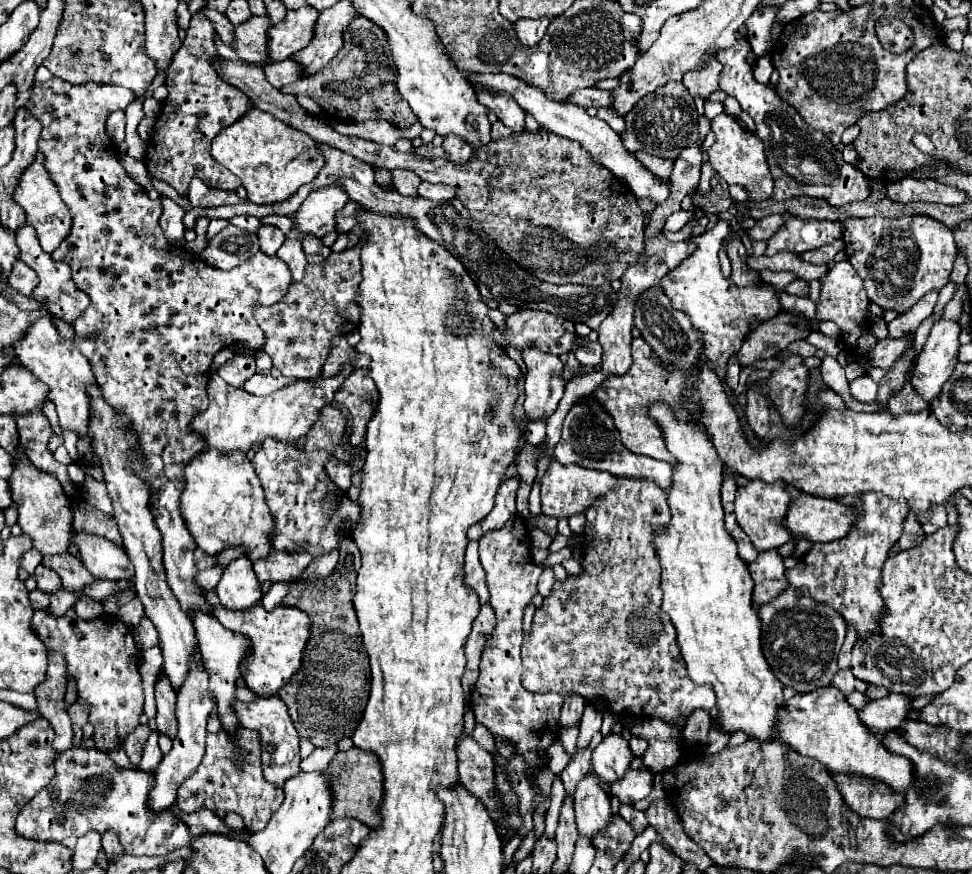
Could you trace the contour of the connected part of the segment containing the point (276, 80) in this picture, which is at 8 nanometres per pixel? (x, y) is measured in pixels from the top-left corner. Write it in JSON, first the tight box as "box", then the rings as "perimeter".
{"box":[263,59,305,89],"perimeter":[[[285,59],[283,63],[269,63],[263,71],[265,71],[267,81],[275,89],[281,89],[283,85],[291,85],[305,77],[303,67],[299,67],[299,61],[295,61],[295,59]]]}

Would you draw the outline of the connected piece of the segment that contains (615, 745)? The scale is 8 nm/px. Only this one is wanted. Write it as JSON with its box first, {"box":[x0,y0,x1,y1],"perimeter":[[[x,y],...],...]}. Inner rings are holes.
{"box":[591,733,633,787],"perimeter":[[[611,733],[593,749],[591,765],[599,781],[611,787],[611,783],[623,779],[623,775],[631,765],[631,759],[633,759],[633,753],[629,749],[627,739]]]}

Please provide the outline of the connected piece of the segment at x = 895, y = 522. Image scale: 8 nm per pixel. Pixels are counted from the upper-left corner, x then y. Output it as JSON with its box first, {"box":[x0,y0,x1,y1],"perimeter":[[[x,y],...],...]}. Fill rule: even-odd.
{"box":[785,493,909,639],"perimeter":[[[867,493],[861,497],[861,503],[857,503],[857,509],[861,517],[847,537],[831,543],[813,543],[809,553],[801,557],[793,569],[785,571],[785,577],[791,585],[807,587],[817,603],[827,603],[833,611],[839,611],[845,623],[857,631],[859,639],[867,639],[867,635],[875,635],[875,627],[879,627],[879,615],[883,611],[879,579],[891,547],[903,532],[909,507],[905,499],[893,501],[885,495]]]}

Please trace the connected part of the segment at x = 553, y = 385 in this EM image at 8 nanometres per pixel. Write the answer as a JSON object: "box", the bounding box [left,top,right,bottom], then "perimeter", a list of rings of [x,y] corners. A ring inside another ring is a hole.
{"box":[523,347,567,419],"perimeter":[[[525,347],[523,361],[527,365],[525,411],[529,419],[553,415],[567,383],[561,377],[565,363],[559,359],[559,355],[547,355],[537,347]]]}

